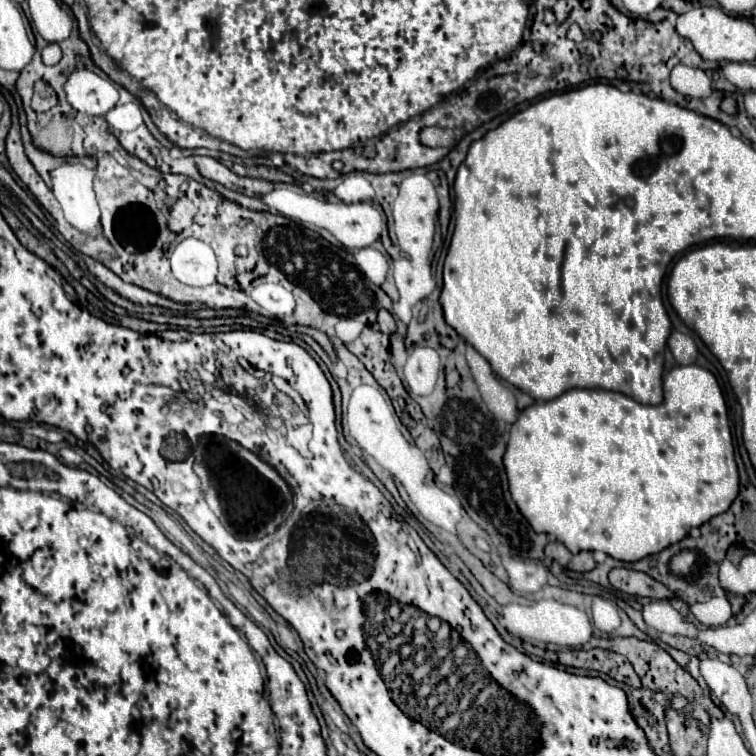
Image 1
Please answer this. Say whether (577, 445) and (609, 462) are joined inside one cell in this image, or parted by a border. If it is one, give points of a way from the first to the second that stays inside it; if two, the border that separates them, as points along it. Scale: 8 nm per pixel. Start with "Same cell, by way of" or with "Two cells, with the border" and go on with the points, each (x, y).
Same cell, by way of (586, 453)

